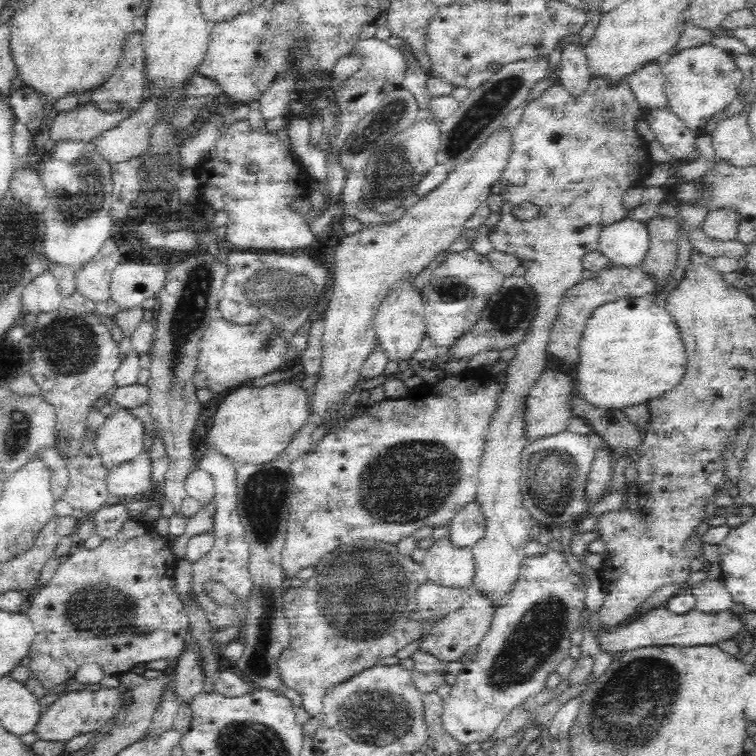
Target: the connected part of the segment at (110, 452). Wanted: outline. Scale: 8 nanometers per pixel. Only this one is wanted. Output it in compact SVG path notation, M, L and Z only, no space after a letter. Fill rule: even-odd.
M121 409L110 416L94 439L104 471L116 472L124 463L130 462L142 451L145 433L142 423L134 421L130 411Z

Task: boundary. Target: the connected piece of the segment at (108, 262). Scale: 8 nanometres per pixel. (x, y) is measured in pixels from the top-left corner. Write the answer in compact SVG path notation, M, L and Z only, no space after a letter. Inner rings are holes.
M114 237L106 240L92 262L75 274L77 291L84 300L94 305L109 302L112 273L122 260L122 252L118 250L116 241Z

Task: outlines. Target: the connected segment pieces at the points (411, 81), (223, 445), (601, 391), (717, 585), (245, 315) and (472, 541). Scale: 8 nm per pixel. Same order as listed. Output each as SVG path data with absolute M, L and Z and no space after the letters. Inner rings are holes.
M414 59L408 66L409 70L405 75L405 80L401 84L401 87L414 95L414 98L417 100L417 105L419 106L421 118L439 127L442 120L436 117L436 111L434 111L434 107L432 107L434 97L432 97L432 94L428 91L428 84L426 84L426 80L429 77L428 74L424 74L420 71L420 67L418 67L418 63L416 63Z
M293 382L273 383L262 388L244 386L224 394L220 397L216 412L212 414L204 450L219 454L233 466L259 466L276 461L309 418L306 411L308 396Z
M622 297L597 306L584 321L577 342L576 381L573 388L586 405L602 411L647 404L674 390L686 372L688 353L674 317L654 302L653 297Z
M720 580L699 583L692 587L691 595L695 598L695 610L708 614L730 611L733 605L730 593Z
M233 249L228 254L228 272L223 278L217 313L226 319L230 319L230 321L240 323L250 322L260 315L268 315L270 319L274 319L278 323L278 326L282 326L287 330L286 335L289 337L289 334L308 318L308 314L314 308L320 292L323 292L324 286L326 286L327 282L324 282L324 280L328 280L326 278L326 269L307 255L292 258L289 254L265 249L261 251Z
M471 502L449 522L447 536L456 548L465 550L480 543L485 532L486 516L475 502Z

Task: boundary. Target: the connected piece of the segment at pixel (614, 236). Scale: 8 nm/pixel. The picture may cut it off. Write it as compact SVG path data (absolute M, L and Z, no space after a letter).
M634 218L624 219L604 227L598 251L614 266L632 270L646 258L650 248L650 233L646 223Z

